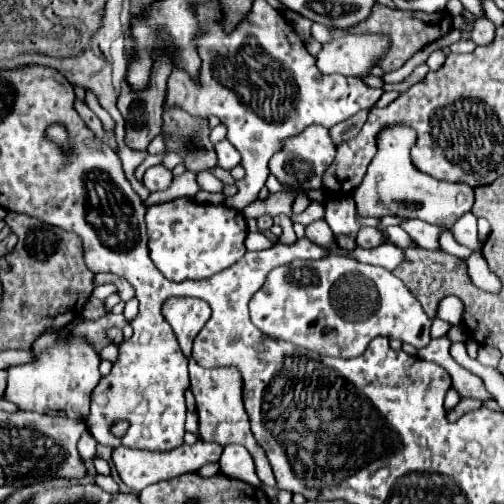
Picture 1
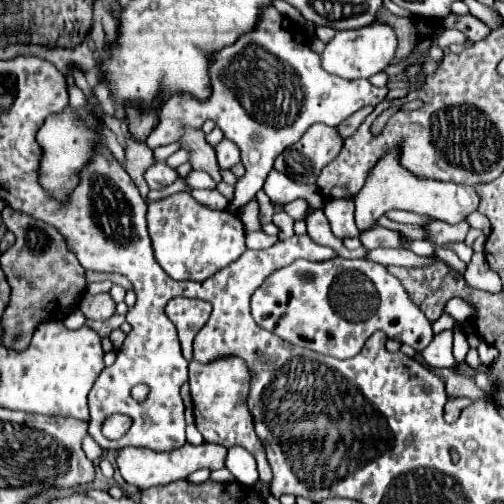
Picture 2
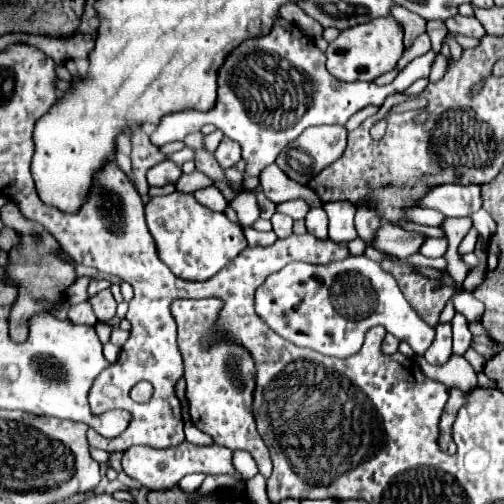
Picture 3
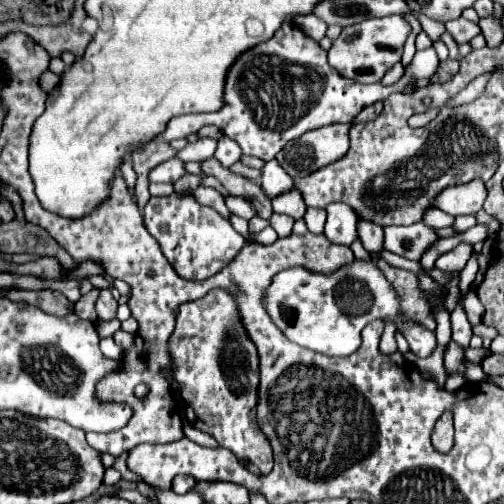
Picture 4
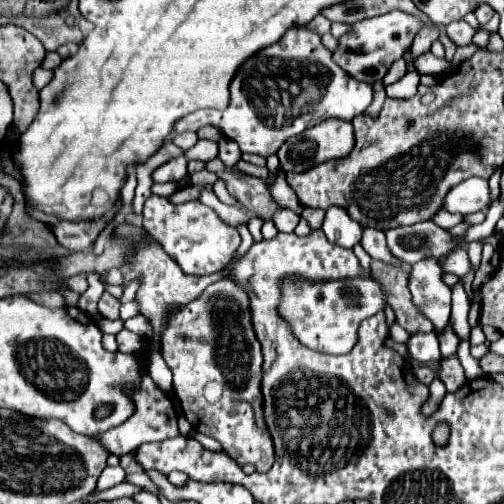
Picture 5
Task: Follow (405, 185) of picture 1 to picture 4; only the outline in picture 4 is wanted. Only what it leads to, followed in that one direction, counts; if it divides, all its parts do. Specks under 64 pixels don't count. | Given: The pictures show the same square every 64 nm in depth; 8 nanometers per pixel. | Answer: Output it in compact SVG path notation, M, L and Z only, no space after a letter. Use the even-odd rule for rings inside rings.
M470 180L468 184L448 186L446 192L440 192L434 206L452 216L476 214L478 210L482 210L486 194L488 192L486 192L486 186L482 180ZM358 222L358 234L360 234L362 246L364 246L370 254L380 254L380 252L382 252L384 234L382 234L382 228L380 228L380 226L368 224L368 222Z

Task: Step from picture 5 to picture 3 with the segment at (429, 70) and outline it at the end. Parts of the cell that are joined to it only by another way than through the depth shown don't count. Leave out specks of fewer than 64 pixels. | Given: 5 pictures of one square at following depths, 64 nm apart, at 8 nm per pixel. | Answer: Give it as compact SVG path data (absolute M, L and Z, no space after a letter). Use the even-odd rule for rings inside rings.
M278 18L268 36L246 40L244 44L240 44L240 48L236 48L236 52L228 56L226 64L220 68L218 100L212 110L184 110L168 114L158 124L150 140L156 146L164 146L174 140L184 140L186 134L198 132L204 124L214 124L218 130L224 132L224 136L242 146L242 158L248 162L244 176L244 190L248 192L256 188L260 172L268 164L272 164L282 148L308 126L346 124L348 118L364 106L380 106L386 96L394 92L404 92L418 78L428 78L434 58L434 50L414 58L388 86L378 86L374 82L346 84L342 80L336 80L336 76L328 72L324 52L310 38L306 38L296 24ZM296 84L304 84L302 90ZM300 100L304 102L304 112L296 110Z

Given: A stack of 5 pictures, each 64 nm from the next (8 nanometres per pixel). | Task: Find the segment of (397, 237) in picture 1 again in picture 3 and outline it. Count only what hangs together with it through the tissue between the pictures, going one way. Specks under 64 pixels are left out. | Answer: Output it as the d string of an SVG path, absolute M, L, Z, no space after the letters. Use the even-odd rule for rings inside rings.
M428 238L422 248L420 248L420 254L426 256L426 258L438 258L438 256L444 256L448 250L448 240L444 238Z

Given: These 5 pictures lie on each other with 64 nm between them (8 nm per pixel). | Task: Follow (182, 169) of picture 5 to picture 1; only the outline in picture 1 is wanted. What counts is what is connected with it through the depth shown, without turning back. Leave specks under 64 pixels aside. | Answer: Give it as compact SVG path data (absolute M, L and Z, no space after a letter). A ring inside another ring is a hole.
M162 164L158 166L152 166L144 172L144 186L150 190L150 192L156 192L156 190L166 190L170 184L172 184L172 172L168 168L164 168Z

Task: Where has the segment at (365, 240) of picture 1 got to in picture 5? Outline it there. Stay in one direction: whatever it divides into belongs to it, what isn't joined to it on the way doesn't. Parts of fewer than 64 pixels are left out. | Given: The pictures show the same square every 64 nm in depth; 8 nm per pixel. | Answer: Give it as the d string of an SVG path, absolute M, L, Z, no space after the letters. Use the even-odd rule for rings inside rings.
M432 220L392 228L386 232L386 240L390 252L408 264L416 264L424 258L434 258L440 262L456 248L466 246L462 238L452 236L448 230L432 224Z

